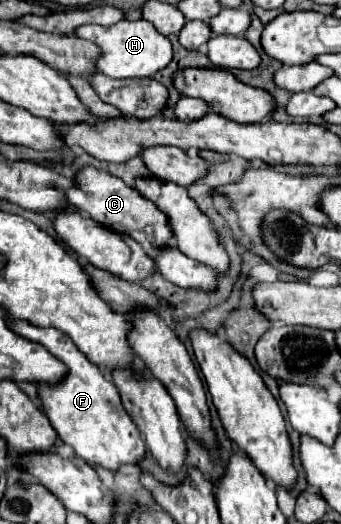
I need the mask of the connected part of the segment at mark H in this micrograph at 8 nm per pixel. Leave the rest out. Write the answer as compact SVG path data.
M121 20L119 24L113 24L113 26L95 26L95 24L89 24L89 26L81 26L77 28L75 36L79 38L85 38L85 40L91 40L95 42L101 50L103 50L103 56L99 58L99 72L103 72L105 76L109 78L153 78L159 70L163 70L171 60L173 60L173 48L171 48L171 42L167 36L159 34L151 22L147 20Z

